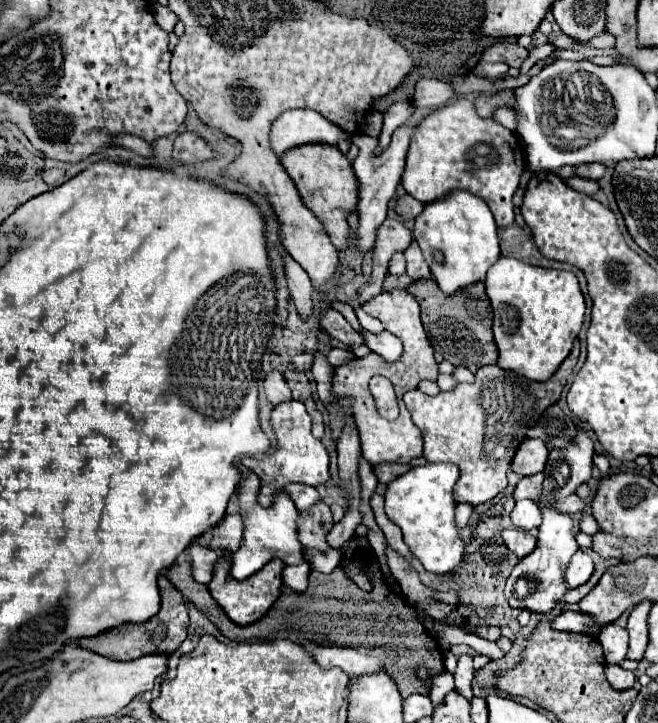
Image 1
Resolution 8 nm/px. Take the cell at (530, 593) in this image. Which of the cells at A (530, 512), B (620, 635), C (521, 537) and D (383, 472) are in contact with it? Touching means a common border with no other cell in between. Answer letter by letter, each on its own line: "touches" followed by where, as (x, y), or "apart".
A: touches (541, 515)
B: apart
C: touches (532, 550)
D: apart

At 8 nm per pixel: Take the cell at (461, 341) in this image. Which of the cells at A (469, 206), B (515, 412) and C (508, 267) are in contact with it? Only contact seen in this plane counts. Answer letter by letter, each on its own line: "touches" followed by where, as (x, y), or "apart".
A: touches (441, 289)
B: touches (484, 365)
C: touches (492, 331)

